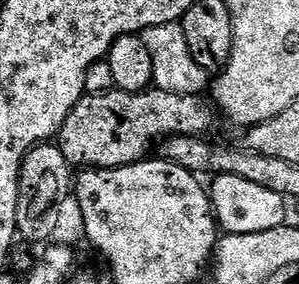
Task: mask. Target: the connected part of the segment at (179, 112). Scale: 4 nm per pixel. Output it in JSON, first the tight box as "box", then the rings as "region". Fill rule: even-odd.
{"box":[58,87,218,170],"region":[[[157,87],[147,92],[113,90],[93,96],[85,94],[70,110],[66,122],[62,122],[58,146],[69,164],[80,170],[137,164],[159,140],[167,141],[169,136],[207,137],[218,116],[213,105],[204,99],[203,95],[170,94]]]}

